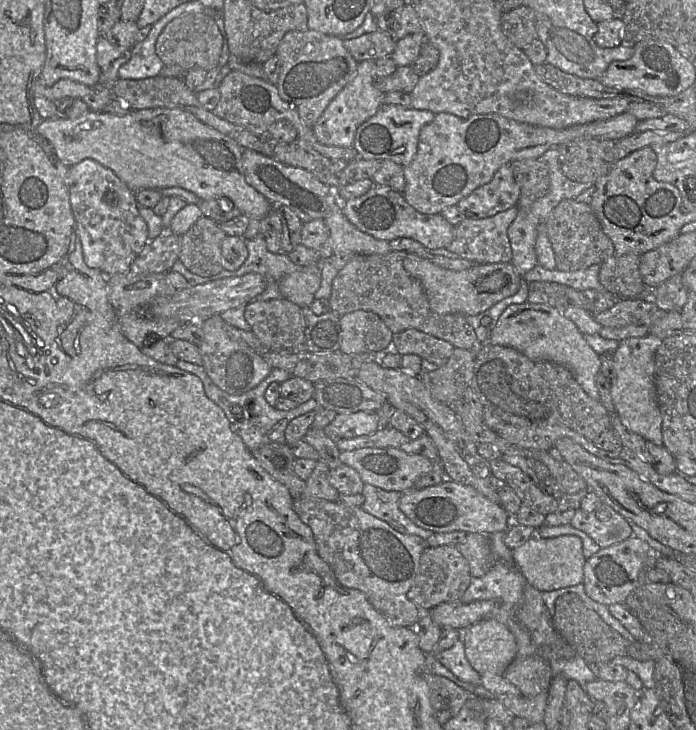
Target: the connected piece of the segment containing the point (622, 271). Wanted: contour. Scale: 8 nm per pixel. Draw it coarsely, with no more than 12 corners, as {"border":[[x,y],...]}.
{"border":[[613,255],[599,281],[617,300],[638,298],[640,256]]}

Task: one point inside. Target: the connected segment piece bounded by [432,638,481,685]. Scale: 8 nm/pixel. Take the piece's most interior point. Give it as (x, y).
(454, 659)

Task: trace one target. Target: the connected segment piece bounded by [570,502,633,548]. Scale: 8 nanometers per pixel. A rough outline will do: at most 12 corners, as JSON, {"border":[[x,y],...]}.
{"border":[[604,502],[578,509],[570,525],[600,548],[633,535],[627,519]]}

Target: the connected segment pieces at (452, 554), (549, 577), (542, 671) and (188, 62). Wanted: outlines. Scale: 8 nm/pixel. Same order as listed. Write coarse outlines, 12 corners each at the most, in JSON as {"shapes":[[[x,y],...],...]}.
{"shapes":[[[457,545],[427,547],[407,598],[422,611],[460,600],[469,564]],[[533,536],[512,563],[540,592],[583,582],[582,540]],[[537,655],[515,657],[502,676],[526,697],[548,693],[553,677]],[[204,13],[181,15],[157,38],[164,66],[207,72],[223,38]]]}

